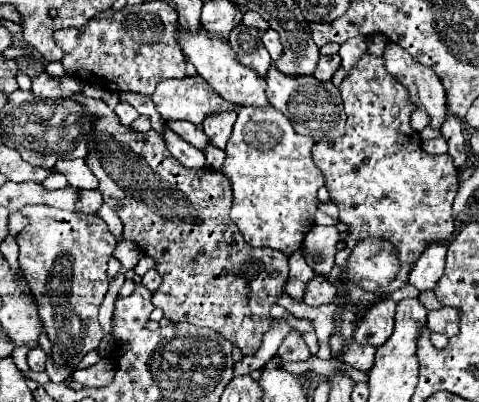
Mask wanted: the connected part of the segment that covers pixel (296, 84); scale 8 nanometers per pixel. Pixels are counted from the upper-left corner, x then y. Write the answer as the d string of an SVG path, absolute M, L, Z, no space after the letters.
M276 66L268 70L266 82L268 82L266 96L270 106L280 110L292 122L298 134L312 136L314 142L344 134L346 118L344 118L342 98L340 98L340 90L332 82L320 82L314 76L288 76L276 70Z

